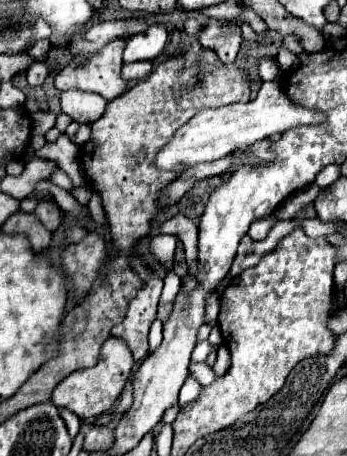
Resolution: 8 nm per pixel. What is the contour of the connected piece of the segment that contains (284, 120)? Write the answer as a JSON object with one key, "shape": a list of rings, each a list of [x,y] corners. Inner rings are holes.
{"shape":[[[269,81],[261,85],[257,99],[249,103],[235,103],[219,109],[205,109],[199,115],[195,115],[189,123],[185,123],[175,133],[171,143],[167,143],[163,151],[159,151],[159,157],[155,157],[155,165],[159,169],[175,169],[179,165],[193,167],[203,161],[215,161],[229,153],[243,151],[251,147],[255,141],[269,139],[271,135],[277,135],[277,133],[281,135],[283,131],[289,131],[293,127],[319,125],[325,119],[327,117],[321,111],[309,111],[307,107],[293,103],[277,81]]]}

